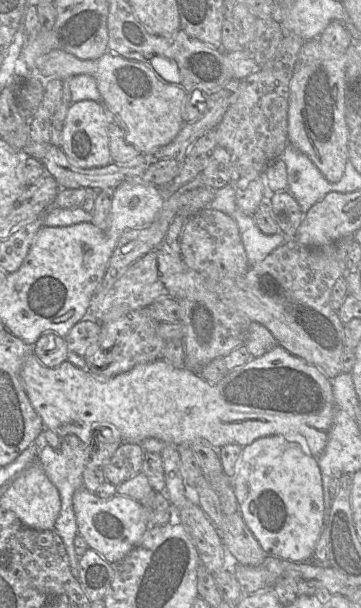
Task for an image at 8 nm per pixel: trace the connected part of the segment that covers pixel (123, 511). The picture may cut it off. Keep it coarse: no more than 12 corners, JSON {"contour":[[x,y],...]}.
{"contour":[[82,486],[72,501],[78,533],[110,564],[150,527],[129,497]]}

